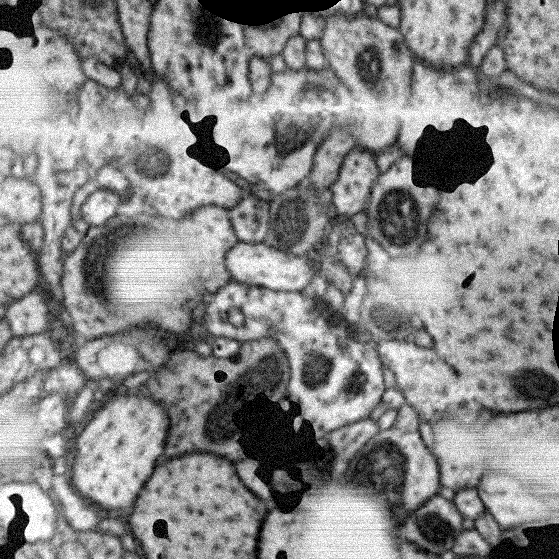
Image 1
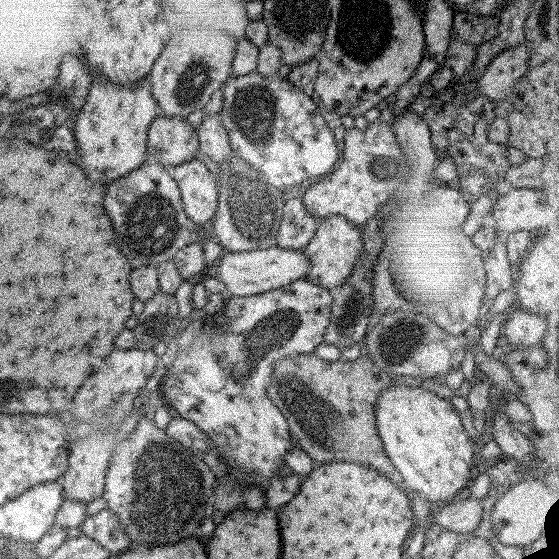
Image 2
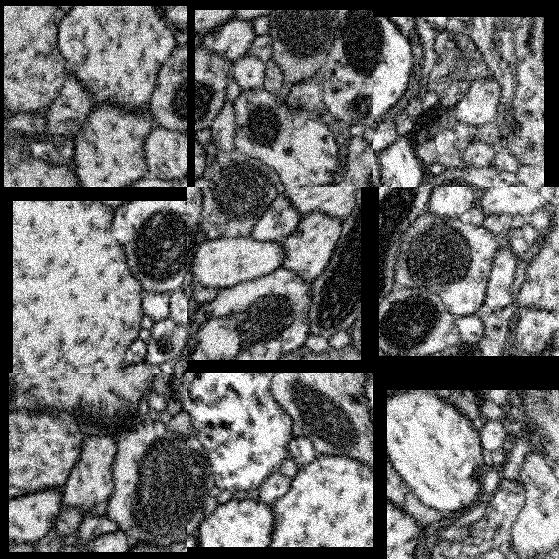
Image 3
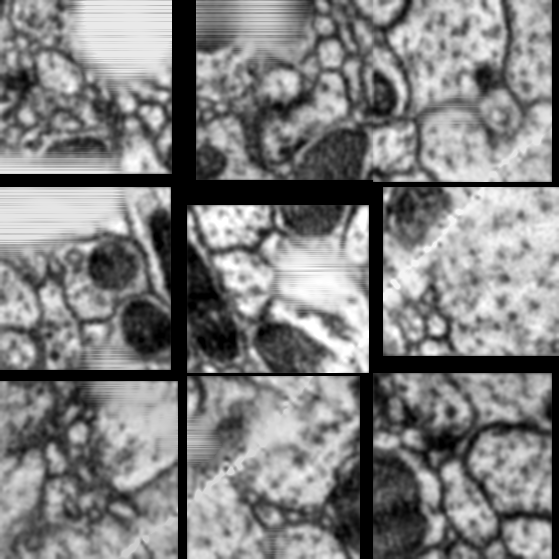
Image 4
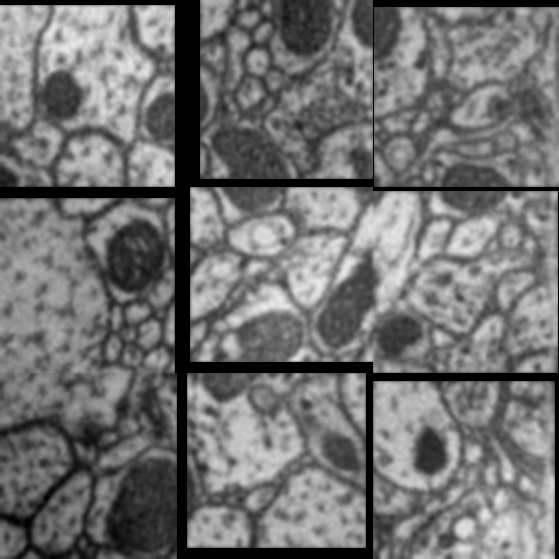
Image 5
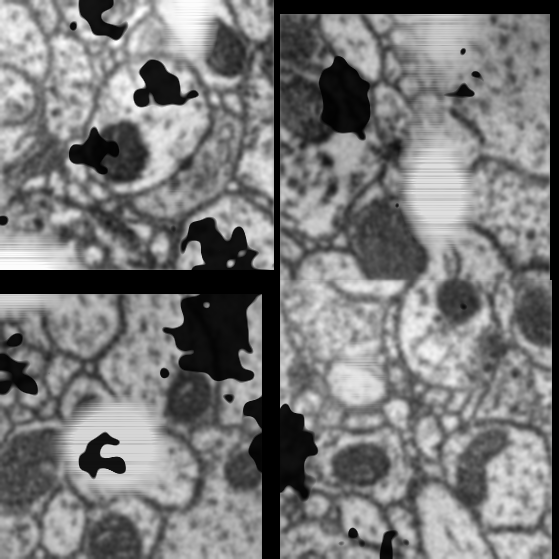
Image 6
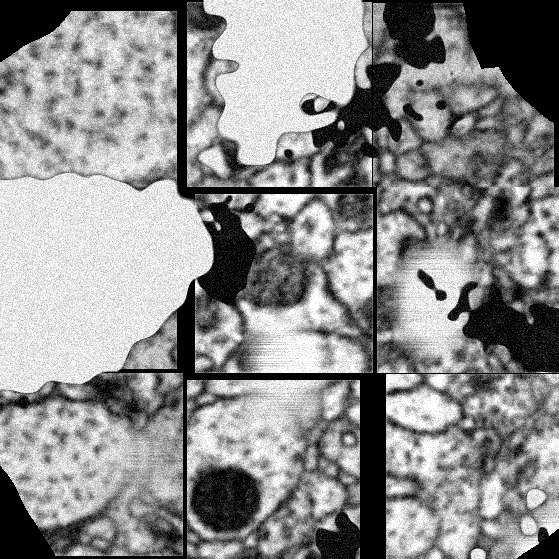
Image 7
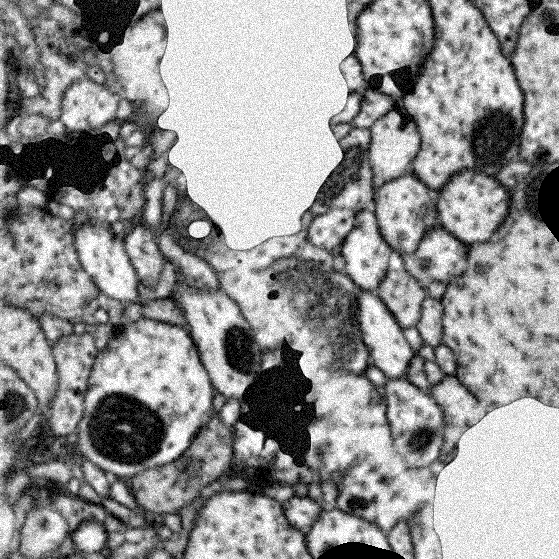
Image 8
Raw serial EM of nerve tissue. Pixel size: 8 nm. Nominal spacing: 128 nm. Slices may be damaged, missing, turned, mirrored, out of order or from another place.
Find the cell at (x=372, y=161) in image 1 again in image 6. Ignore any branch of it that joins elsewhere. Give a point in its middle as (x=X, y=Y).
(x=64, y=524)

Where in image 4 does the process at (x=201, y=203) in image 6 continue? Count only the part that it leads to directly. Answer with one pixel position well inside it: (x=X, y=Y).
(x=233, y=409)

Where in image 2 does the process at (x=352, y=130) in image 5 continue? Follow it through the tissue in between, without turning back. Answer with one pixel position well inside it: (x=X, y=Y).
(x=372, y=168)

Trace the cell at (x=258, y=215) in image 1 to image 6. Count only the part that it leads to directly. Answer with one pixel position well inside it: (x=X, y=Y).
(x=13, y=537)

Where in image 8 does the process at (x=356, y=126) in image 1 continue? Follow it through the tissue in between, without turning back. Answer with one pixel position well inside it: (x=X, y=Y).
(x=404, y=211)

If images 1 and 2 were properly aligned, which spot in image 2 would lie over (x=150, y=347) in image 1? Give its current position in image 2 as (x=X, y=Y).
(x=398, y=348)

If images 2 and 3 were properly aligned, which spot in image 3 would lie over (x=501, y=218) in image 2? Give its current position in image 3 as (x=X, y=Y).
(x=507, y=200)

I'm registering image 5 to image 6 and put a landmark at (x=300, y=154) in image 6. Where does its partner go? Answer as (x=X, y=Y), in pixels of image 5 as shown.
(x=241, y=409)

